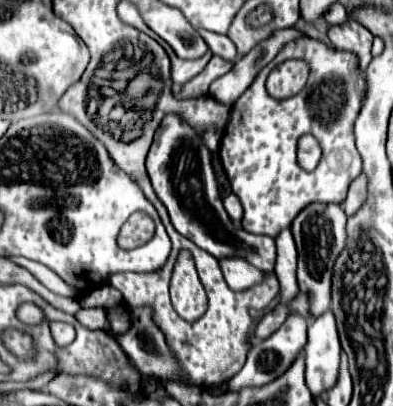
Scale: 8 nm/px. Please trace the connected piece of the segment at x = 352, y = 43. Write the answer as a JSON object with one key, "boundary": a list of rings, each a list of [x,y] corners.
{"boundary":[[[350,20],[342,26],[330,26],[328,38],[334,44],[334,48],[344,48],[348,52],[354,52],[360,60],[360,70],[366,72],[372,60],[370,48],[372,48],[372,38],[374,38],[368,28],[364,28],[356,20]]]}

